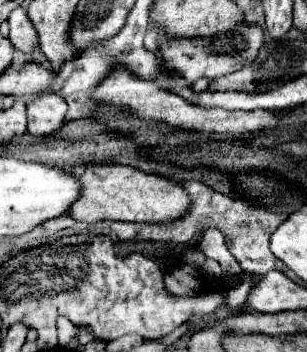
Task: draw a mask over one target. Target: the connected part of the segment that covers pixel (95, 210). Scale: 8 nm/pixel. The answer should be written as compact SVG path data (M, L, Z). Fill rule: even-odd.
M86 165L80 175L80 201L72 203L68 215L78 221L96 223L102 219L114 221L172 221L188 211L190 199L180 183L144 173L126 165Z

